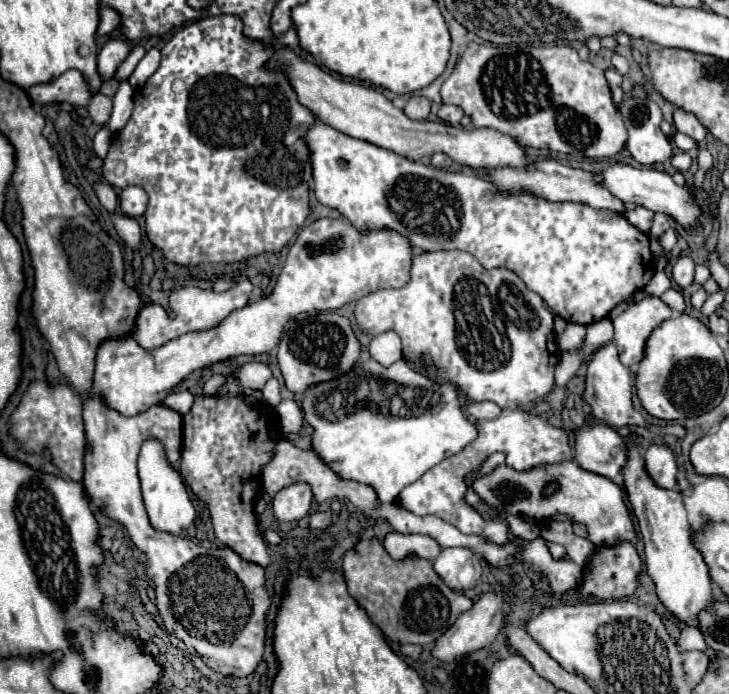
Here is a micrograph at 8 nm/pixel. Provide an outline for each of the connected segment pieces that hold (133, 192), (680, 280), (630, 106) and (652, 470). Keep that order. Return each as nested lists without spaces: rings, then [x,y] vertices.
[[[141,186],[123,188],[123,192],[119,196],[119,204],[121,204],[123,214],[131,216],[131,218],[141,216],[147,210],[147,202],[149,202],[149,196]]]
[[[679,256],[673,264],[673,280],[681,286],[687,288],[693,282],[693,274],[695,274],[695,264],[689,256]]]
[[[625,94],[617,106],[629,132],[627,150],[639,164],[657,164],[671,158],[671,144],[661,132],[661,108],[645,94]]]
[[[653,444],[645,452],[645,468],[661,488],[675,488],[677,464],[669,446]]]

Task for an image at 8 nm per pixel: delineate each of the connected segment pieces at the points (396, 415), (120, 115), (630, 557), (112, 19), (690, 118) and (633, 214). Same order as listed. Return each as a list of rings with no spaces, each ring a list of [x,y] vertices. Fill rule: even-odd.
[[[359,360],[349,374],[307,390],[301,408],[305,422],[315,430],[313,450],[343,478],[371,484],[379,502],[393,502],[407,484],[421,478],[441,460],[455,456],[477,438],[477,424],[465,414],[457,388],[451,382],[439,382],[417,372],[405,360],[399,360],[389,368],[377,364],[375,360]]]
[[[129,88],[129,100],[119,100],[115,102],[115,108],[111,112],[111,118],[109,118],[109,130],[115,134],[121,130],[121,126],[127,124],[129,116],[131,116],[131,110],[133,110],[133,90]]]
[[[617,542],[613,546],[603,546],[585,568],[585,580],[581,582],[581,588],[577,588],[583,596],[595,596],[597,600],[621,600],[633,596],[637,590],[639,574],[641,574],[641,558],[631,542]],[[603,550],[603,552],[601,552]]]
[[[101,6],[99,14],[101,14],[99,34],[111,34],[113,30],[121,28],[121,14],[115,12],[113,8],[109,8],[109,6]]]
[[[675,108],[675,110],[673,110],[673,122],[675,122],[675,130],[691,136],[691,138],[697,140],[697,142],[705,140],[705,136],[707,136],[705,126],[703,126],[693,114],[685,112],[683,108]]]
[[[637,206],[635,210],[629,210],[625,212],[625,218],[635,226],[639,228],[641,232],[649,232],[649,226],[651,226],[651,218],[653,218],[653,212],[647,210],[647,208],[641,208]]]

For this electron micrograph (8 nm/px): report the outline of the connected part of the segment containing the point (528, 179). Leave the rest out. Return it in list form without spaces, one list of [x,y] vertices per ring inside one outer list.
[[[541,160],[541,162],[533,162],[529,168],[501,168],[501,170],[493,170],[491,174],[485,172],[475,172],[477,176],[491,180],[493,184],[497,184],[499,190],[507,190],[507,192],[531,192],[535,196],[553,200],[553,202],[583,202],[589,204],[591,208],[603,208],[603,210],[613,210],[623,214],[625,212],[625,204],[623,200],[617,200],[617,196],[613,196],[607,188],[601,188],[601,184],[597,184],[597,176],[593,176],[593,172],[585,172],[585,170],[573,170],[571,166],[563,166],[557,160]]]

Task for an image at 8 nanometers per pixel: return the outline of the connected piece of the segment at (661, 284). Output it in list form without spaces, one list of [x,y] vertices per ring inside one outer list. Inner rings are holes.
[[[657,270],[655,274],[653,274],[653,278],[649,280],[649,284],[643,288],[647,294],[651,294],[651,296],[661,296],[663,292],[667,292],[671,288],[671,282],[669,282],[669,278],[665,276],[665,272],[661,272],[661,270]]]

